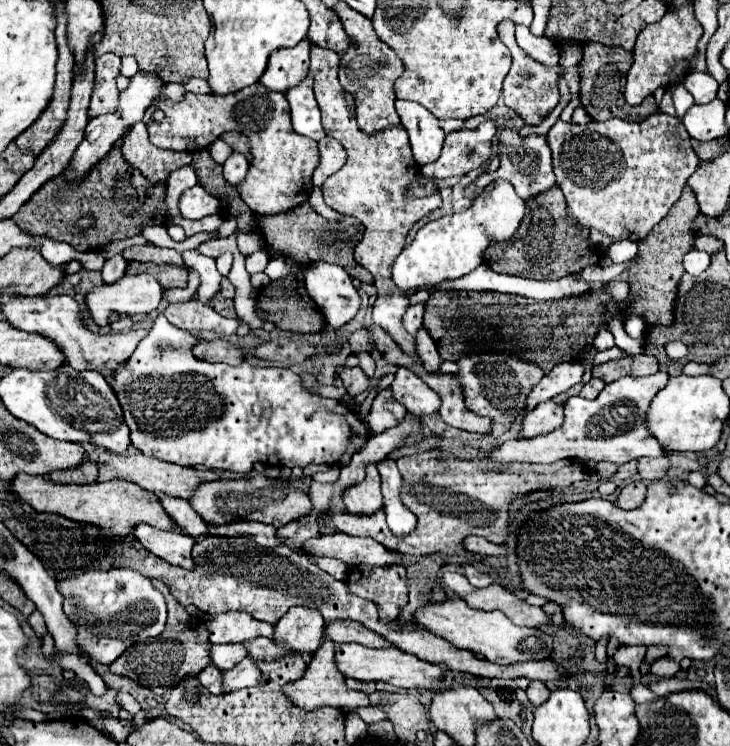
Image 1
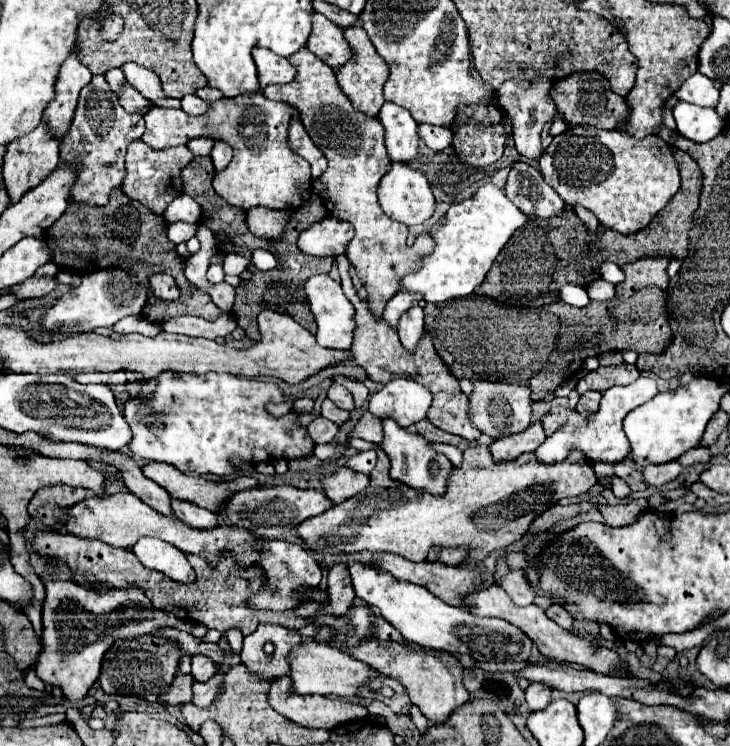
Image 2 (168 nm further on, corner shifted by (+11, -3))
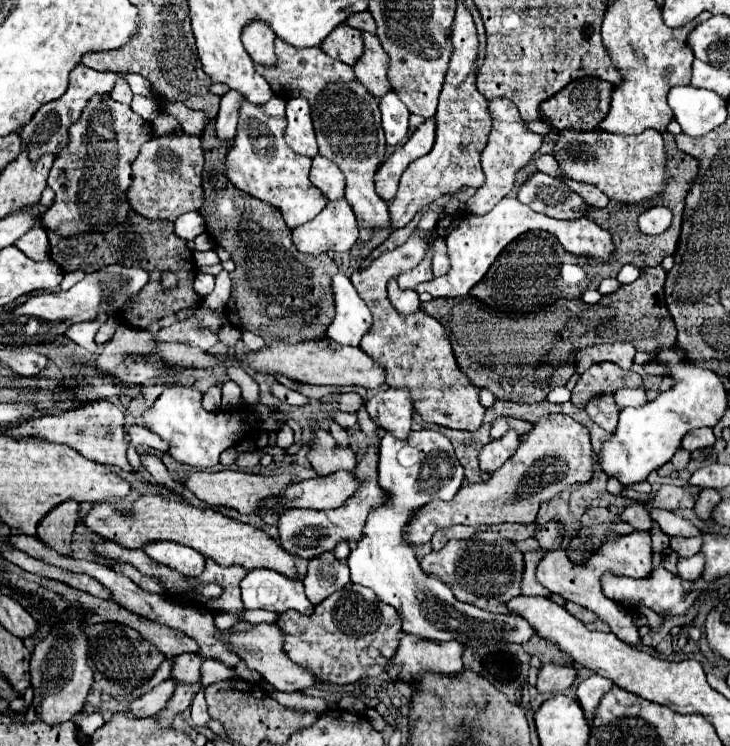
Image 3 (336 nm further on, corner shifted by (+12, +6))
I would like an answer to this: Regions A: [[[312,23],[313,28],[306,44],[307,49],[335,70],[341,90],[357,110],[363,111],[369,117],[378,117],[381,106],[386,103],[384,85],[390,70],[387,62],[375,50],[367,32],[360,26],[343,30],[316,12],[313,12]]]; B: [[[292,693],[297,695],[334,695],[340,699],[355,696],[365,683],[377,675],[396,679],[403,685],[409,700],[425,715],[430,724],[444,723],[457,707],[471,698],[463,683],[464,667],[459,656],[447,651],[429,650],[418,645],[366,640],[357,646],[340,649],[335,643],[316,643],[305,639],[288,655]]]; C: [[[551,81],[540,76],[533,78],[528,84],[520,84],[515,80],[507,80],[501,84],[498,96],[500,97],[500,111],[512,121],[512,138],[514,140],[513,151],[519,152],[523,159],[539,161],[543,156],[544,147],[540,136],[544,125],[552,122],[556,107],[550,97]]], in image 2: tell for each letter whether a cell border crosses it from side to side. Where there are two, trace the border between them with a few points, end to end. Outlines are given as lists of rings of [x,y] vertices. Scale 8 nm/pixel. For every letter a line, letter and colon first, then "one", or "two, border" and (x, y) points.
A: two, border (344, 30), (343, 36), (351, 49), (351, 57), (336, 72)
B: two, border (344, 650), (364, 662), (377, 674)
C: one

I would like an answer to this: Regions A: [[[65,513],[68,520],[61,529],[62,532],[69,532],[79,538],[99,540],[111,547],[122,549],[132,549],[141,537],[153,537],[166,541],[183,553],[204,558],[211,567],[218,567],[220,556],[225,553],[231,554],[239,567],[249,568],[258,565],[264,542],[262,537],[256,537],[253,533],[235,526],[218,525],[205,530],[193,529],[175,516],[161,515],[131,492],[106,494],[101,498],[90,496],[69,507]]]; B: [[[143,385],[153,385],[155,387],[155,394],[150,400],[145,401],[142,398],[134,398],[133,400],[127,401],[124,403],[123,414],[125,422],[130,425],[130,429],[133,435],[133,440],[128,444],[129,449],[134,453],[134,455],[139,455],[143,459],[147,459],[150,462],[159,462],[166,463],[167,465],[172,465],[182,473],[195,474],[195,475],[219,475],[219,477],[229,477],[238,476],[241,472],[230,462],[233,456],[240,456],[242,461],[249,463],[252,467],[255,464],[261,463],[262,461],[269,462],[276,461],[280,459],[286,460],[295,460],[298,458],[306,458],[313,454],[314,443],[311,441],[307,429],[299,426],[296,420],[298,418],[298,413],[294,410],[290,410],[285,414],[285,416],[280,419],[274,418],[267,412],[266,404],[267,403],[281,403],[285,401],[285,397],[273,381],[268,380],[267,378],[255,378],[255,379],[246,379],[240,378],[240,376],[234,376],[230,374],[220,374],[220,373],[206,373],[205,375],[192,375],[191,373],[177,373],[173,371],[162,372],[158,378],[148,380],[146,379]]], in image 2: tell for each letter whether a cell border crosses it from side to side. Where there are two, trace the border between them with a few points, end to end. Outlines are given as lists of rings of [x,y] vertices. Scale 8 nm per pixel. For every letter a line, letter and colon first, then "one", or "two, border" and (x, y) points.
A: one
B: one

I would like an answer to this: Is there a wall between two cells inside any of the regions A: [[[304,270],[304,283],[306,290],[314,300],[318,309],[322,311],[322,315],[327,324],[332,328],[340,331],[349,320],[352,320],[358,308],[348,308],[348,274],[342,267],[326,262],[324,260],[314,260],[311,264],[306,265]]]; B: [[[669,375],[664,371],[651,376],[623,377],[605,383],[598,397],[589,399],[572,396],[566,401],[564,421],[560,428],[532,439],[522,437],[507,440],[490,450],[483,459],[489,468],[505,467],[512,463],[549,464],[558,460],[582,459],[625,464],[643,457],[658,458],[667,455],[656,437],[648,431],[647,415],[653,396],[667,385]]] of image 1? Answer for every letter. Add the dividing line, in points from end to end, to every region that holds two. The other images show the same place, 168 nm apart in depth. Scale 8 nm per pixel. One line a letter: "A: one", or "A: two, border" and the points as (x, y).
A: one
B: one

